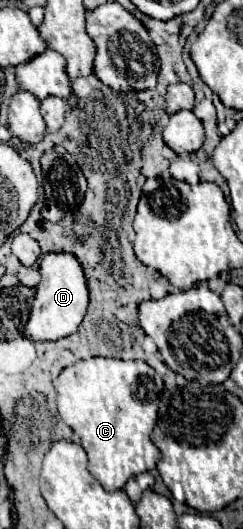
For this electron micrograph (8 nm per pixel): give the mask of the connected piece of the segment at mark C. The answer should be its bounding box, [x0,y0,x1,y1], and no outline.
[54,357,162,491]

